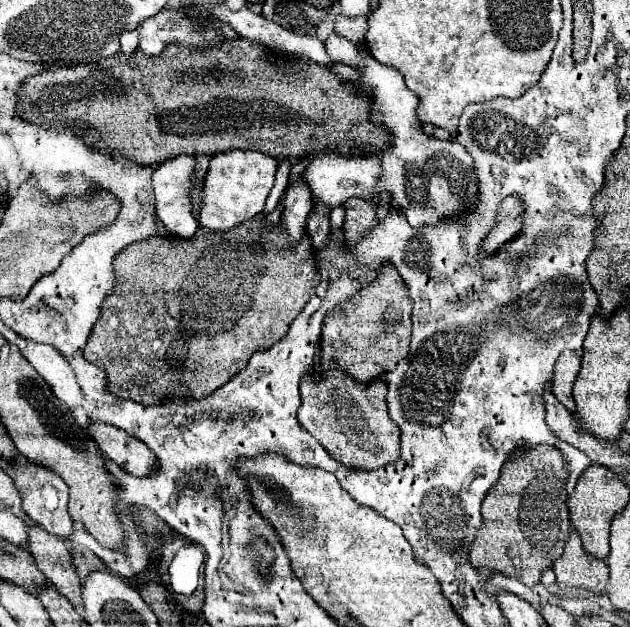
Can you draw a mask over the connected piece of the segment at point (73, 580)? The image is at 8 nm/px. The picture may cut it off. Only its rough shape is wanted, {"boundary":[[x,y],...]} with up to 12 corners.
{"boundary":[[28,531],[28,551],[38,569],[74,607],[80,577],[72,567],[70,543]]}

